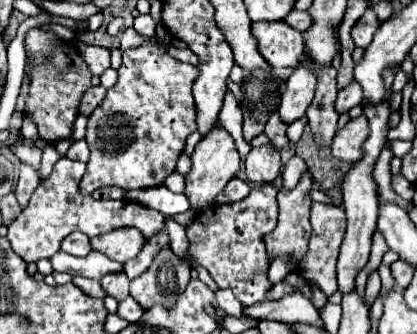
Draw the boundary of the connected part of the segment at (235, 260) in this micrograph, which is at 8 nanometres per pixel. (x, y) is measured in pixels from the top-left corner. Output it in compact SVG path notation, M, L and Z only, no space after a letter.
M272 184L256 186L248 198L232 204L212 204L200 210L194 222L186 228L188 258L182 258L190 268L204 266L218 288L230 288L234 296L252 306L254 300L264 300L264 294L272 286L268 282L268 260L264 248L264 236L276 228L278 222L278 190Z

